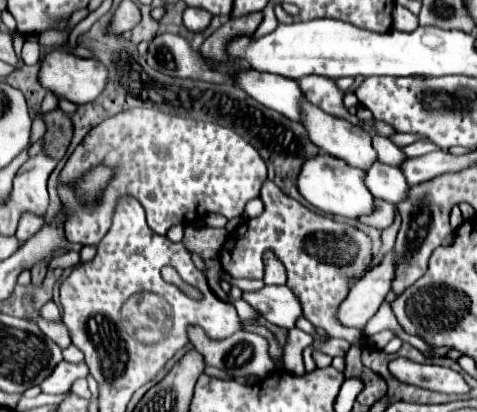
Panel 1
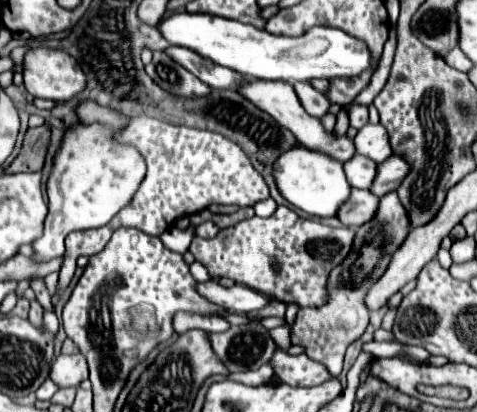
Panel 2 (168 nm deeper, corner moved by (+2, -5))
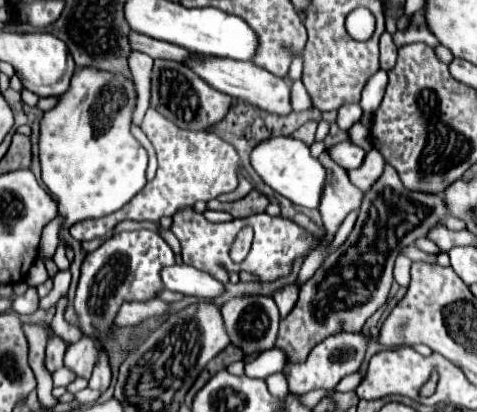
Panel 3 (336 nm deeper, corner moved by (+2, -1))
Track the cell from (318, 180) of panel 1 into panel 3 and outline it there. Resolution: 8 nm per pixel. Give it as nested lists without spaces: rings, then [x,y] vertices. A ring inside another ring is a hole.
[[[274,137],[264,139],[258,147],[250,153],[250,163],[254,171],[262,177],[266,185],[270,185],[276,193],[290,199],[294,205],[302,205],[308,209],[316,209],[320,203],[320,195],[326,183],[326,169],[320,165],[318,159],[310,155],[308,145],[294,137]]]

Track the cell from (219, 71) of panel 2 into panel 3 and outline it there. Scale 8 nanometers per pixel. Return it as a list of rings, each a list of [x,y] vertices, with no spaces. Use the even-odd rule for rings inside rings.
[[[136,31],[130,33],[130,47],[150,55],[152,59],[184,61],[184,59],[190,57],[190,51],[184,49],[184,47],[178,47],[178,45],[172,45],[172,43],[166,43],[166,41],[158,41],[158,39],[152,39],[152,37],[136,33]]]

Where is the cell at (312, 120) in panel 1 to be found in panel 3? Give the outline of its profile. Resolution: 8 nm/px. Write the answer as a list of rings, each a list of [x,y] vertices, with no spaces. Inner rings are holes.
[[[198,55],[198,59],[194,59],[194,63],[184,63],[186,67],[190,67],[202,81],[206,81],[210,87],[252,103],[260,109],[266,109],[270,113],[278,113],[278,115],[288,115],[292,111],[290,107],[290,85],[286,79],[280,79],[272,73],[268,73],[266,69],[260,69],[256,65],[252,65],[250,61],[236,61],[236,59],[218,59],[212,55]]]

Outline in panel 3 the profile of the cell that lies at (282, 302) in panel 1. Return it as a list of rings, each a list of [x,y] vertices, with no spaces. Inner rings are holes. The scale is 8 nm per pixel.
[[[170,265],[162,269],[162,283],[164,289],[176,291],[182,295],[194,295],[204,299],[214,299],[224,291],[224,285],[218,283],[214,277],[206,275],[204,271],[198,271],[190,265]]]

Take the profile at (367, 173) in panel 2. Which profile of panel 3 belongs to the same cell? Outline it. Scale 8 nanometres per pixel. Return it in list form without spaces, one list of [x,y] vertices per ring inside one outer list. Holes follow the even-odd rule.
[[[342,141],[326,149],[326,153],[342,167],[342,169],[356,169],[362,165],[366,151],[354,145],[352,141]]]

